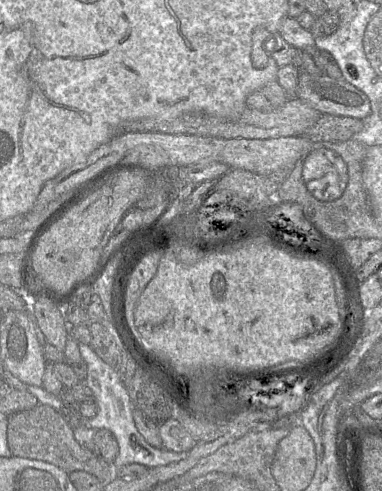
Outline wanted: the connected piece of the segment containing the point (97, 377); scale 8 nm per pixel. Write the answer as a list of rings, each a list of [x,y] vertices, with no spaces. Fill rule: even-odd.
[[[79,343],[82,359],[86,362],[88,373],[85,384],[92,390],[95,403],[98,406],[97,415],[93,418],[82,419],[83,425],[95,430],[106,429],[111,431],[119,446],[118,455],[114,461],[115,468],[136,463],[148,468],[168,465],[186,459],[188,452],[173,452],[164,447],[155,448],[149,445],[137,430],[132,416],[133,403],[130,401],[127,389],[118,373],[105,363],[88,344]]]

